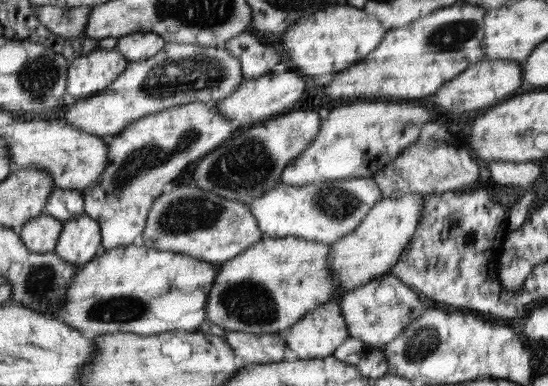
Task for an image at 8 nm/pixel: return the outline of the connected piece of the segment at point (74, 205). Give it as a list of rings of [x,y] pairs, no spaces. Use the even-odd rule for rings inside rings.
[[[55,187],[48,204],[45,205],[44,214],[65,222],[86,216],[83,193]]]

